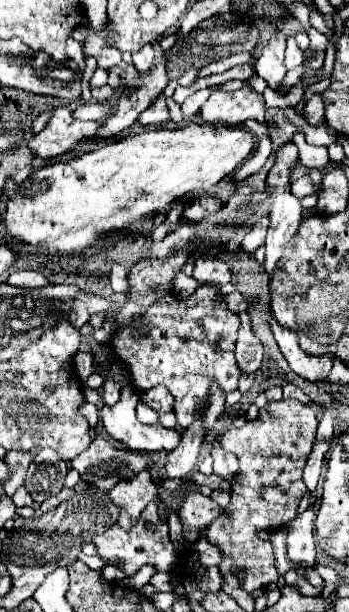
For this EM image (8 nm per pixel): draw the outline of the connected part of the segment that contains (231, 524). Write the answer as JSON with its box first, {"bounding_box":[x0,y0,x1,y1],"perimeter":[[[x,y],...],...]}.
{"bounding_box":[206,399,318,593],"perimeter":[[[282,399],[272,401],[262,409],[258,421],[250,421],[240,429],[230,427],[220,439],[220,445],[226,451],[236,453],[240,473],[234,477],[234,489],[230,493],[232,501],[228,511],[232,511],[232,521],[216,519],[206,533],[206,541],[222,553],[222,561],[218,565],[220,575],[226,577],[242,573],[244,579],[240,581],[240,587],[248,593],[260,589],[264,583],[276,583],[280,577],[274,565],[272,543],[262,541],[256,533],[260,529],[274,531],[296,517],[300,499],[306,493],[302,471],[314,445],[316,425],[318,421],[312,405]]]}

